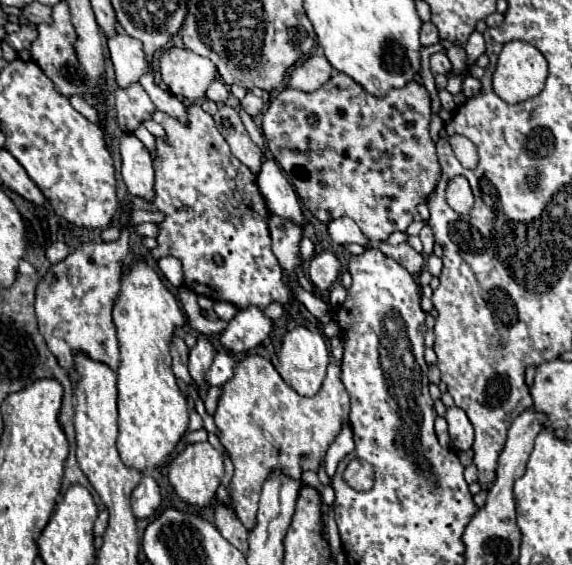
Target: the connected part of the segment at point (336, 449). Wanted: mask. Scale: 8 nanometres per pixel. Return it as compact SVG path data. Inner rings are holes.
M346 421L336 437L336 441L328 447L326 451L326 473L332 477L336 471L336 465L340 463L342 457L346 457L354 449L354 439L352 439L352 427Z

